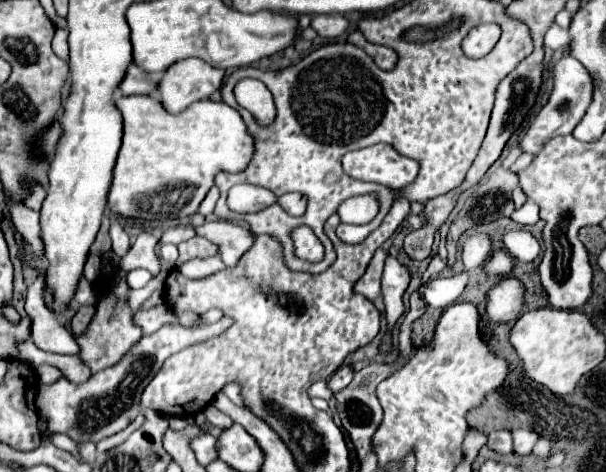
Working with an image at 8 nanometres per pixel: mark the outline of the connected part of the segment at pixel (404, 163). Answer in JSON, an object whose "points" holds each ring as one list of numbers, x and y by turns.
{"points":[[374,144,356,152,348,152,342,158,342,166,348,176,358,176,360,180,374,180,400,190,410,184,418,174,418,162,398,154,388,144]]}

